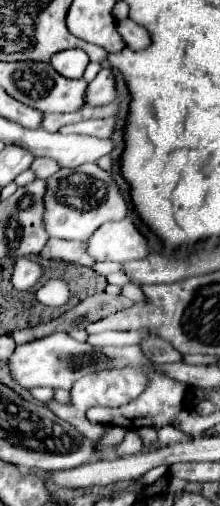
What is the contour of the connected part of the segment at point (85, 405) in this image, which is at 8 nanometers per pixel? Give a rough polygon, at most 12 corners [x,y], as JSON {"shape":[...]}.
{"shape":[[148,366],[104,368],[74,382],[70,404],[44,406],[82,437],[92,406],[124,406],[148,386]]}

